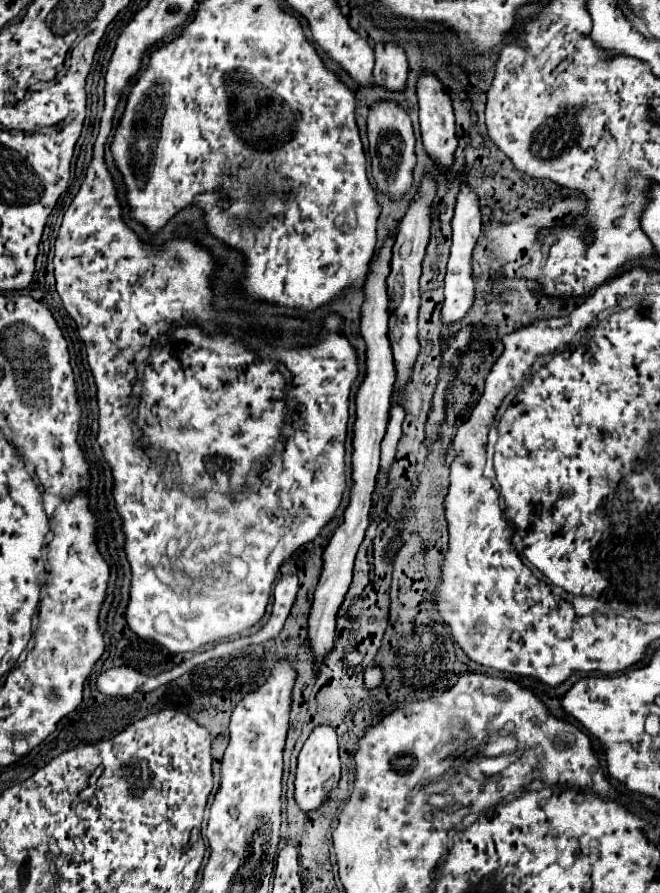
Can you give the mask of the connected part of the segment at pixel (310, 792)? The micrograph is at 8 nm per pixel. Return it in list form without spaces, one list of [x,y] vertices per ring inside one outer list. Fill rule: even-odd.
[[[328,725],[316,727],[310,737],[306,739],[300,755],[298,755],[298,771],[296,771],[296,803],[304,811],[318,809],[326,795],[332,791],[332,787],[338,787],[340,779],[340,759],[338,759],[338,741],[336,731]]]

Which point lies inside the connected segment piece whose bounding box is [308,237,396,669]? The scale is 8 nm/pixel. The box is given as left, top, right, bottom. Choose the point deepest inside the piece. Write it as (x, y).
(373, 398)

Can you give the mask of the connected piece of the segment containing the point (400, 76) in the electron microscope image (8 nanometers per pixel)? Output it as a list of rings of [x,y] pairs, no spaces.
[[[376,43],[374,57],[374,81],[382,83],[390,91],[402,91],[408,77],[408,61],[404,49],[396,43]]]

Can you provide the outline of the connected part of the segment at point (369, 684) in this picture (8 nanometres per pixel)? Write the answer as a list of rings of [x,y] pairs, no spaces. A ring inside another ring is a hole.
[[[368,667],[366,673],[364,673],[364,685],[366,685],[366,689],[378,687],[380,681],[382,681],[382,671],[378,667]]]

